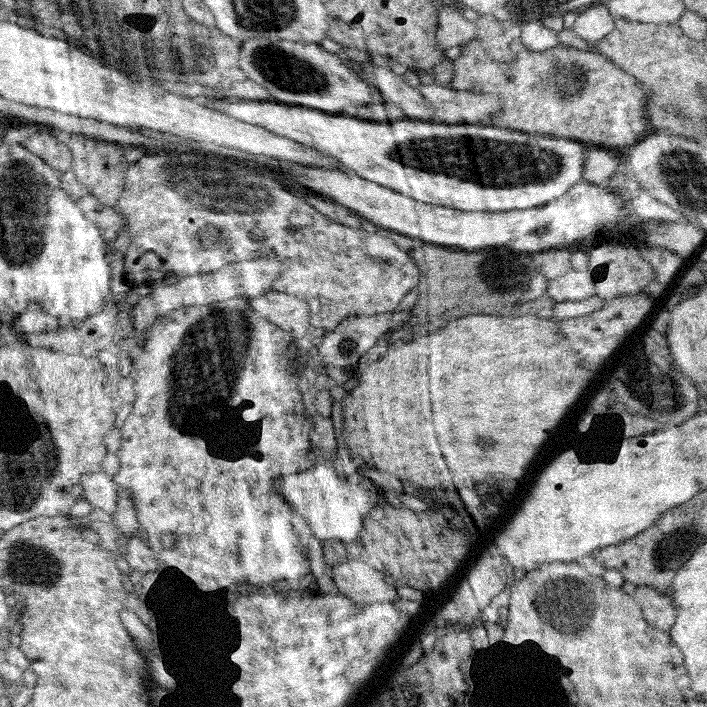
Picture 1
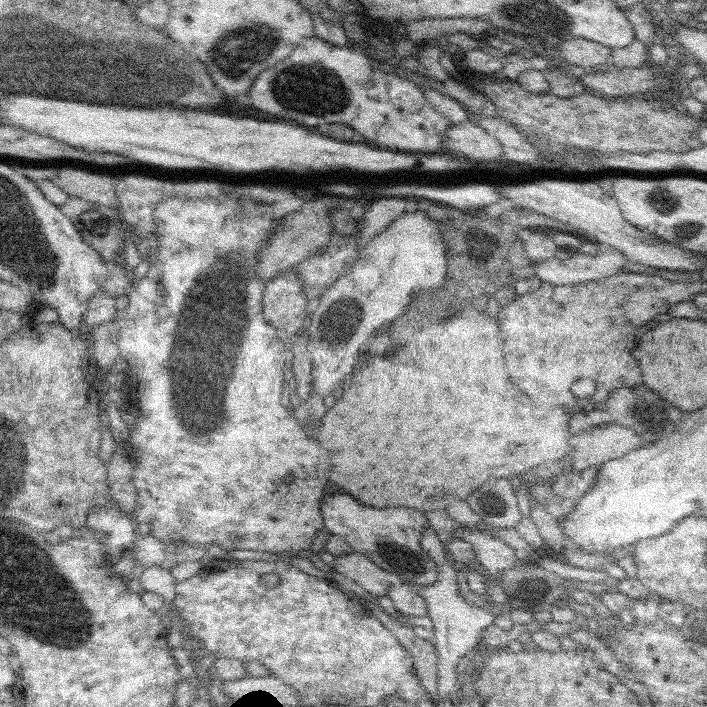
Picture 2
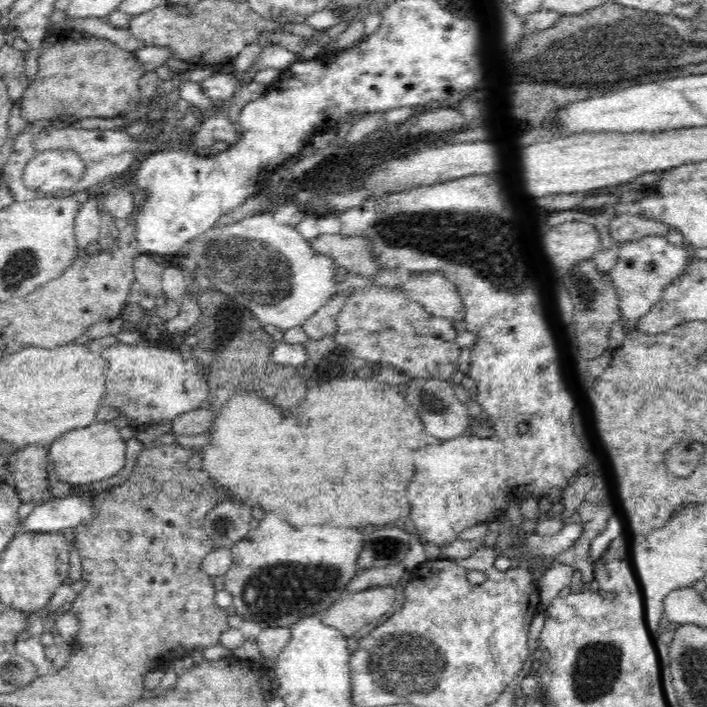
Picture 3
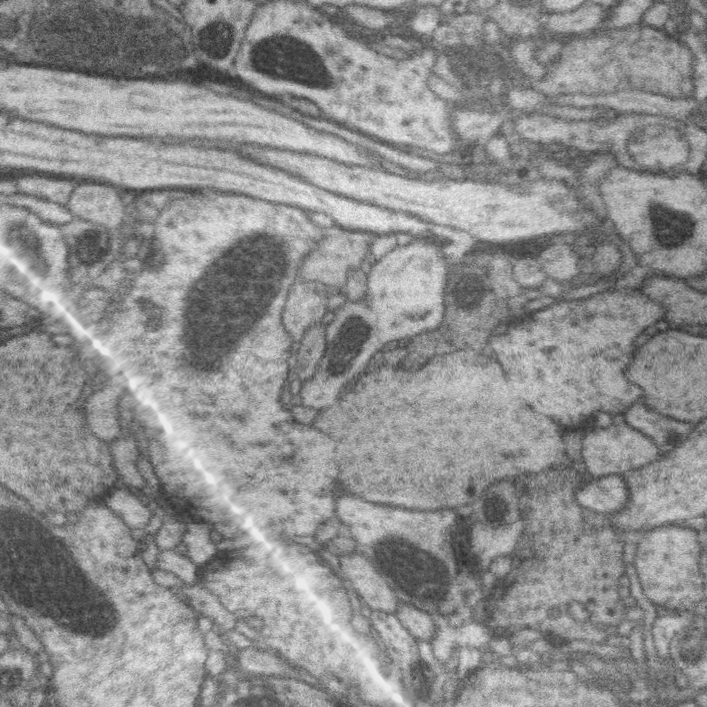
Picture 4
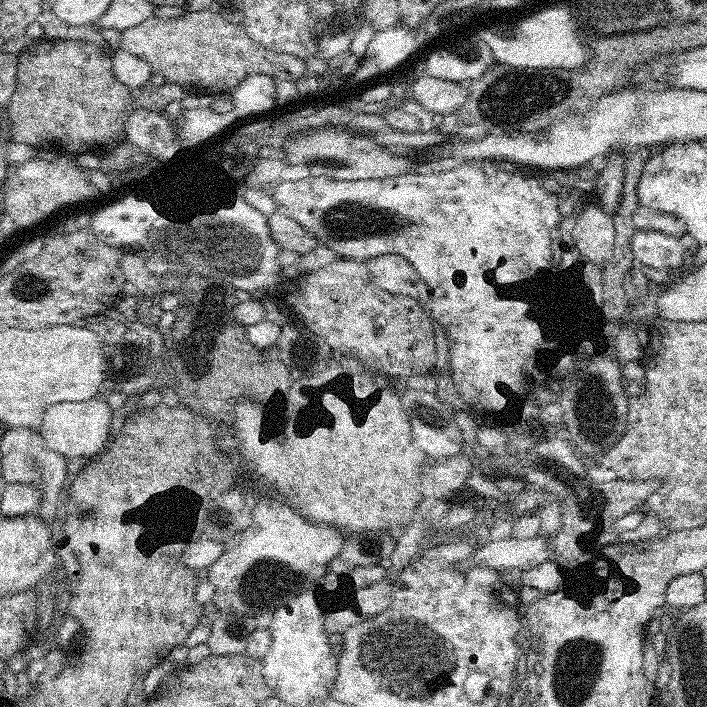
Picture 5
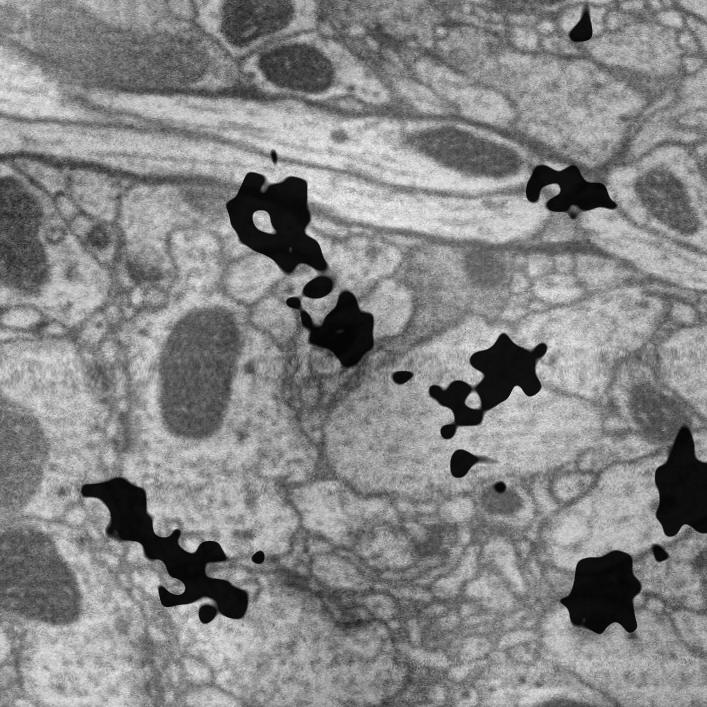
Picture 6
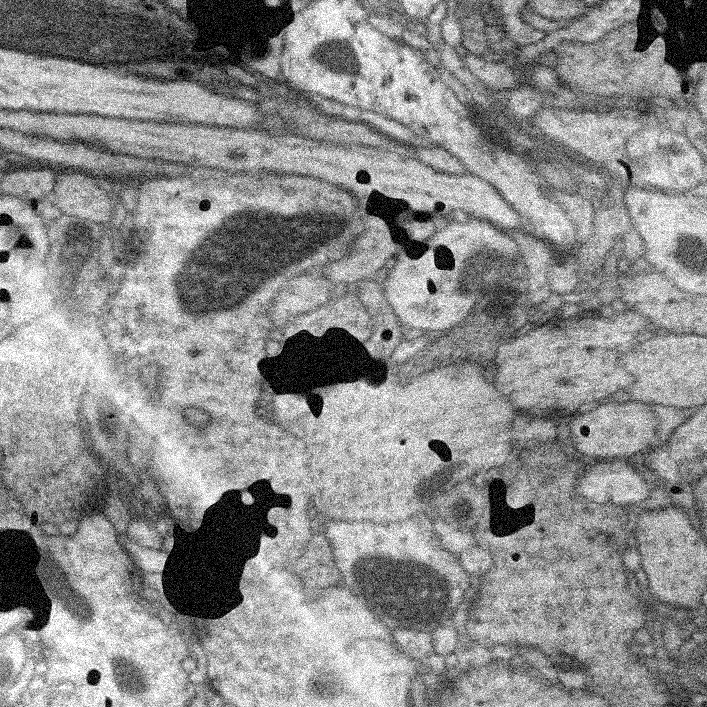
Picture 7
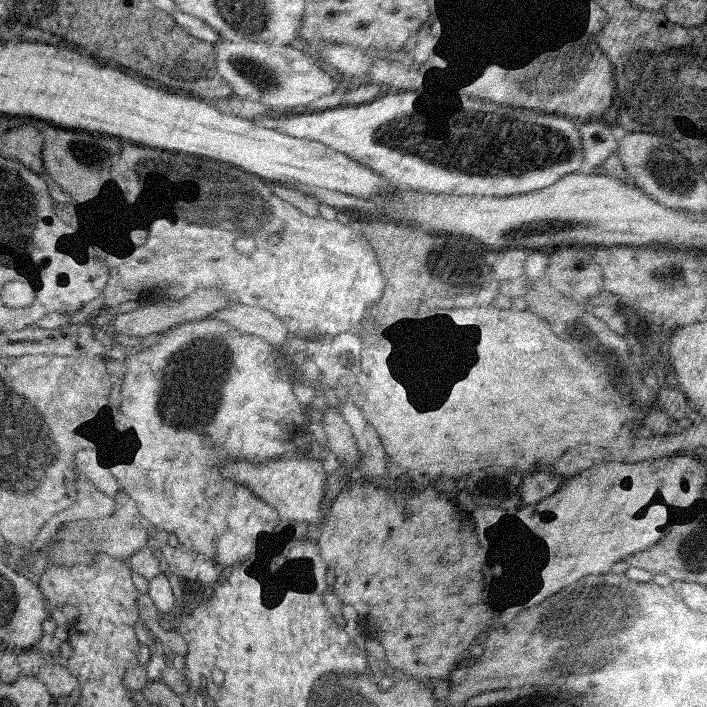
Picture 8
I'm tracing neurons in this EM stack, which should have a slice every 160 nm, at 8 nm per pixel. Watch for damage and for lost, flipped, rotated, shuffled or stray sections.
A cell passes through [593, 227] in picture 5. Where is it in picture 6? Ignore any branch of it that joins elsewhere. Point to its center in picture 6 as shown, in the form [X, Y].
[97, 191]

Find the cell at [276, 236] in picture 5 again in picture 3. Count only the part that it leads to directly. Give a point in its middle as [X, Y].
[351, 252]

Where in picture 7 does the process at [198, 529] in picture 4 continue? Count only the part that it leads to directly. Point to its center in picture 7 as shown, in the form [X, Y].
[148, 560]

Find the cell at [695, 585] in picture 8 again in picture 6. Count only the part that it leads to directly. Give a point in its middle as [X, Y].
[700, 630]

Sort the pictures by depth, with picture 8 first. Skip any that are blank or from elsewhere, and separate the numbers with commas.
8, 1, 6, 2, 4, 7, 3, 5

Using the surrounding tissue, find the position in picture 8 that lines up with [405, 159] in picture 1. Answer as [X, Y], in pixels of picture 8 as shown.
[377, 146]

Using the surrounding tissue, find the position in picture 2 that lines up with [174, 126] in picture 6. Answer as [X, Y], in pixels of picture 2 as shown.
[163, 144]

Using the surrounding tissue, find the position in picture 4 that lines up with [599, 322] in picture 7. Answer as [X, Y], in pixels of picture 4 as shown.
[583, 323]

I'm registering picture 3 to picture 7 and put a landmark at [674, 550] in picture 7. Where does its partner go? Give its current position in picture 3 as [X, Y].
[35, 565]

